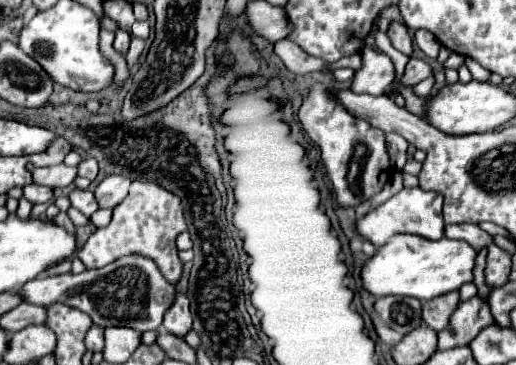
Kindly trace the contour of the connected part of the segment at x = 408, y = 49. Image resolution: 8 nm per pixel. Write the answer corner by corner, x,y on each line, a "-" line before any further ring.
392,23
390,29
388,29
388,37
390,37
392,45
394,45
398,51
402,51
406,57
412,55
412,51
414,51
414,49
412,49
412,39
410,39
410,35
408,35
406,25
402,25
402,23

